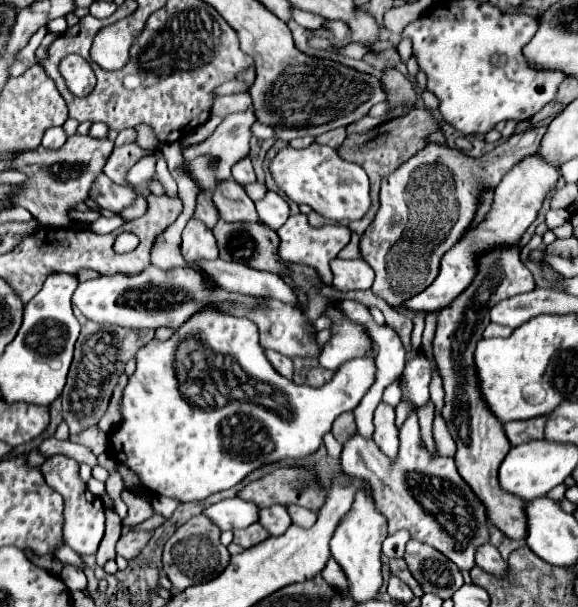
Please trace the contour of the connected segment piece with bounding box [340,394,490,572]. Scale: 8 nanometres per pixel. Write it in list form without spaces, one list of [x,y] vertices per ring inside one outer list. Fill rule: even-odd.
[[[402,394],[402,402],[410,406],[408,418],[400,428],[400,454],[392,464],[370,438],[354,432],[342,448],[340,464],[348,474],[366,478],[374,486],[376,510],[388,520],[388,534],[408,530],[418,542],[430,544],[446,558],[450,558],[460,572],[474,566],[474,554],[478,546],[490,542],[490,520],[486,518],[486,506],[478,502],[474,490],[466,486],[458,474],[452,458],[434,458],[420,446],[418,408]]]

